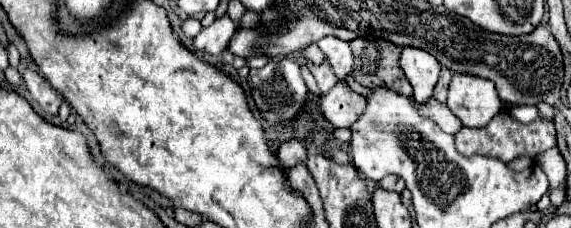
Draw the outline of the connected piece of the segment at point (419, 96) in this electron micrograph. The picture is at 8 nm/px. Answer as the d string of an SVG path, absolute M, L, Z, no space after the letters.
M411 46L401 48L399 64L415 90L413 98L417 102L427 102L437 84L441 64L429 52L423 52L421 48L411 48Z

